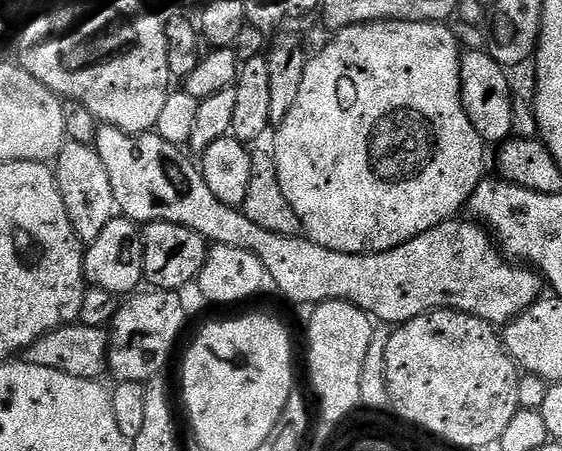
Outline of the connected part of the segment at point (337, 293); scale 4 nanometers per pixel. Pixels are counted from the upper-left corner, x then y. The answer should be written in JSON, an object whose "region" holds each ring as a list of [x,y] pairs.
{"region":[[[100,126],[96,129],[94,147],[98,154],[98,158],[102,160],[102,166],[106,168],[107,177],[110,178],[110,190],[114,194],[114,202],[116,203],[117,209],[119,209],[127,219],[140,226],[153,224],[159,220],[177,224],[178,226],[186,226],[190,230],[194,230],[194,234],[198,234],[202,239],[208,241],[209,245],[221,244],[222,246],[234,246],[238,250],[246,250],[247,252],[254,253],[262,262],[267,279],[271,281],[271,283],[273,280],[273,282],[276,283],[277,290],[292,304],[308,304],[307,306],[315,306],[318,304],[325,304],[327,300],[348,300],[351,304],[358,306],[363,312],[366,312],[369,316],[375,318],[379,323],[381,320],[384,324],[392,324],[391,326],[405,324],[406,321],[422,315],[423,312],[434,312],[437,308],[451,308],[454,312],[465,312],[471,316],[477,316],[479,320],[484,320],[493,326],[507,326],[511,324],[517,316],[521,316],[531,304],[534,304],[537,300],[541,299],[541,277],[537,275],[531,267],[521,266],[519,263],[506,258],[504,253],[501,252],[499,247],[494,243],[493,237],[489,235],[479,223],[473,222],[473,224],[471,224],[468,220],[460,220],[461,218],[444,220],[438,226],[434,226],[430,230],[418,234],[413,240],[406,242],[402,246],[391,248],[385,252],[363,252],[362,254],[355,256],[354,254],[339,252],[338,250],[330,250],[326,246],[318,246],[303,235],[283,236],[282,234],[270,234],[270,230],[262,230],[258,226],[254,226],[254,222],[250,222],[250,218],[246,218],[246,214],[239,207],[218,202],[218,198],[214,198],[214,194],[211,193],[210,188],[206,186],[204,176],[201,174],[199,167],[197,167],[193,161],[191,164],[191,162],[180,153],[183,151],[181,151],[179,147],[172,145],[170,142],[166,142],[161,136],[155,134],[130,136],[127,132],[122,132],[117,128]]]}

